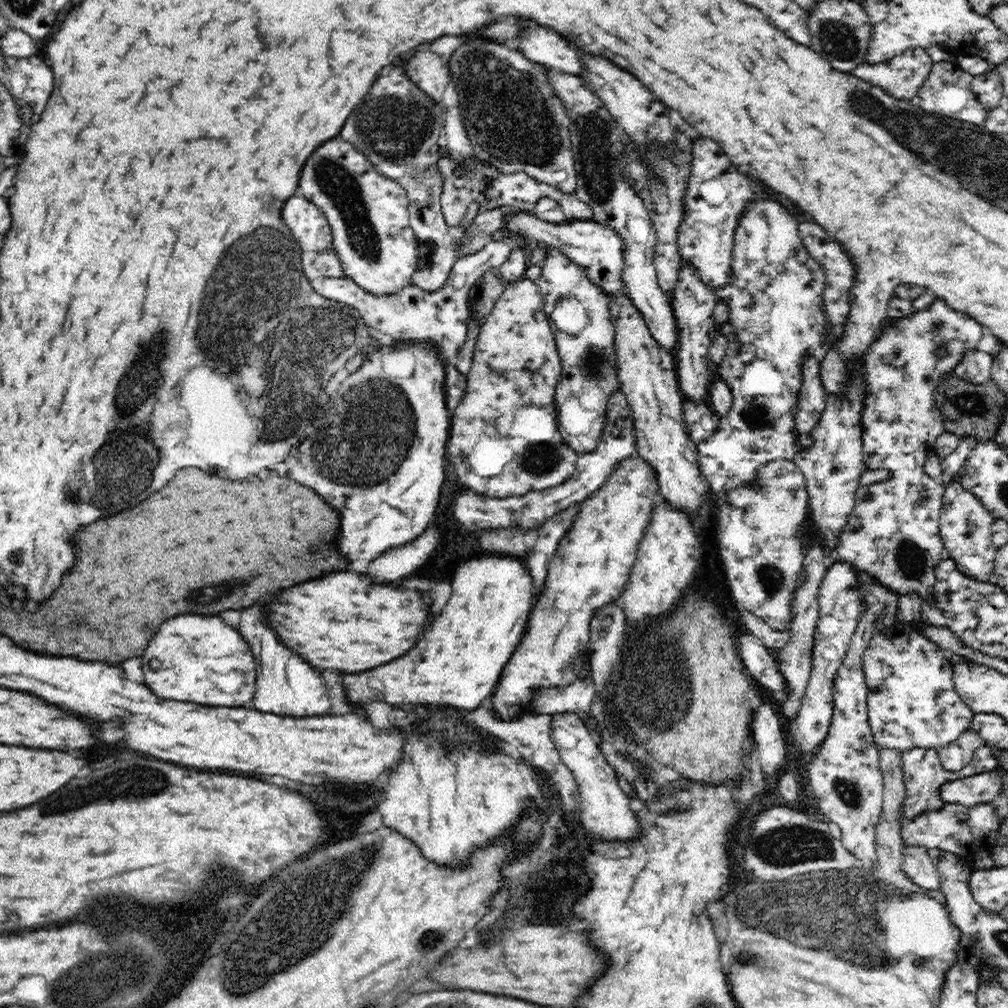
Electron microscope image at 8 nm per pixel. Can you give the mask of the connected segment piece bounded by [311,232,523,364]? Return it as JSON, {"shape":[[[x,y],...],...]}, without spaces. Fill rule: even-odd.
{"shape":[[[507,232],[499,234],[499,237],[487,242],[480,252],[459,258],[452,266],[446,284],[442,288],[438,288],[436,292],[424,292],[421,288],[408,284],[396,294],[374,296],[362,290],[353,280],[346,277],[322,276],[311,280],[311,284],[315,291],[320,293],[320,296],[356,309],[368,327],[378,329],[381,333],[390,335],[397,341],[432,341],[434,345],[438,345],[438,353],[446,359],[446,364],[454,364],[456,354],[466,340],[471,306],[467,302],[467,298],[471,286],[480,281],[487,270],[498,269],[508,260],[509,255],[515,249],[522,246],[523,241],[520,238],[515,238]]]}

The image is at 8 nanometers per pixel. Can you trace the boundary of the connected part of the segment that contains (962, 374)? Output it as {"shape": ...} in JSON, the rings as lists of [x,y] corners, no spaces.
{"shape":[[[969,350],[954,367],[952,373],[972,384],[991,380],[993,355],[976,350]]]}

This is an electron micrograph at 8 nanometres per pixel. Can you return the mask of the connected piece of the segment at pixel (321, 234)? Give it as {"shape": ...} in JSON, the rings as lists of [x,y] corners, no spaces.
{"shape":[[[298,192],[292,200],[288,200],[288,208],[284,208],[284,218],[288,229],[292,230],[304,252],[332,251],[334,233],[327,214],[308,201]]]}

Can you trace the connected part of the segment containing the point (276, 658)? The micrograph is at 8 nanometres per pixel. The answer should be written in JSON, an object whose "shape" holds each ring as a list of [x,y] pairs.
{"shape":[[[252,606],[242,612],[238,630],[250,644],[258,664],[256,698],[252,700],[254,708],[279,713],[280,716],[322,716],[330,712],[330,700],[320,672],[312,670],[310,664],[304,664],[304,660],[300,660],[300,656],[296,656],[290,648],[284,648],[284,644],[276,640],[276,632],[268,632],[268,628],[264,628],[264,620],[260,620],[260,606]]]}

